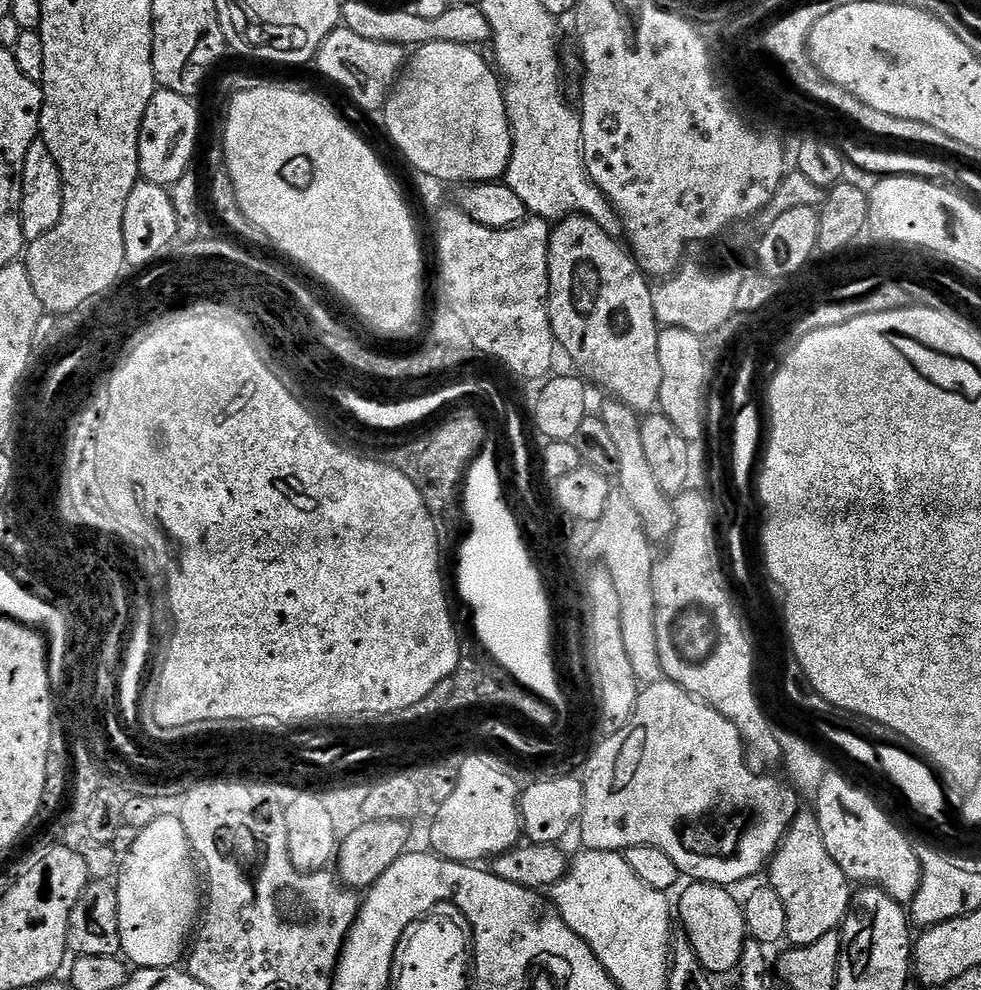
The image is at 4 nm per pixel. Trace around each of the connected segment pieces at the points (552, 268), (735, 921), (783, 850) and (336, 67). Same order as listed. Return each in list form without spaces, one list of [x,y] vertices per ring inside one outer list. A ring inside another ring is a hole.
[[[566,216],[549,231],[548,277],[550,278],[550,294],[548,295],[548,313],[550,314],[552,334],[556,337],[556,343],[562,349],[563,355],[565,352],[576,363],[577,369],[575,368],[575,371],[585,381],[591,382],[593,385],[596,383],[598,387],[605,388],[609,397],[621,400],[623,404],[633,408],[637,414],[648,414],[659,405],[660,391],[662,390],[662,358],[658,358],[658,338],[662,328],[656,322],[654,302],[652,301],[654,288],[649,277],[640,269],[640,265],[636,263],[636,258],[631,251],[621,241],[620,245],[615,240],[616,238],[613,233],[602,230],[602,226],[598,226],[598,222],[594,222],[588,216]]]
[[[692,882],[687,886],[689,888],[680,896],[680,908],[678,904],[678,924],[684,927],[686,941],[707,973],[735,973],[746,939],[741,901],[735,900],[728,893],[731,891],[719,884]]]
[[[802,813],[792,819],[784,841],[777,848],[776,855],[766,869],[767,876],[767,883],[778,894],[778,898],[782,898],[782,906],[786,908],[786,940],[789,945],[798,948],[810,946],[810,942],[818,942],[822,934],[835,932],[843,924],[852,902],[854,888],[848,876],[842,874],[838,862],[830,858],[830,850],[826,850],[826,842],[822,842],[822,830],[815,815]]]
[[[343,26],[335,28],[328,35],[326,42],[316,52],[314,68],[317,68],[328,80],[333,80],[342,91],[363,108],[365,113],[383,109],[384,101],[389,92],[396,86],[400,73],[406,64],[405,49],[390,42],[370,42],[370,38],[361,38],[349,28]]]

